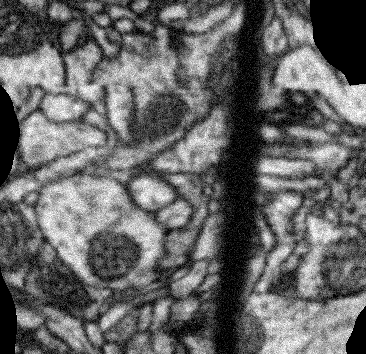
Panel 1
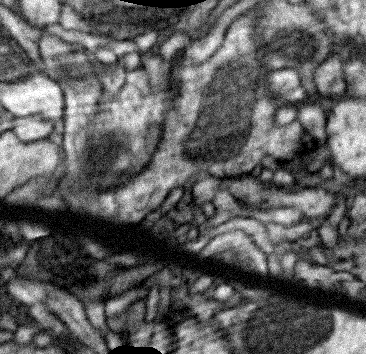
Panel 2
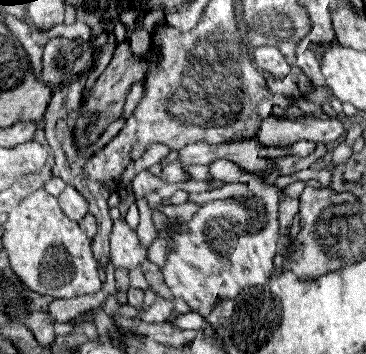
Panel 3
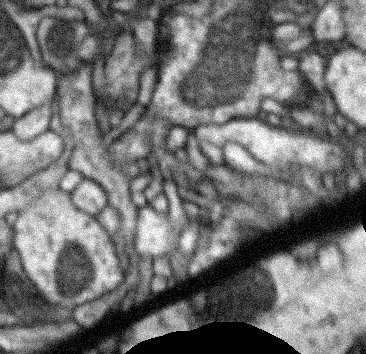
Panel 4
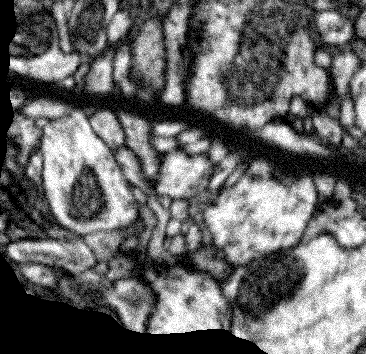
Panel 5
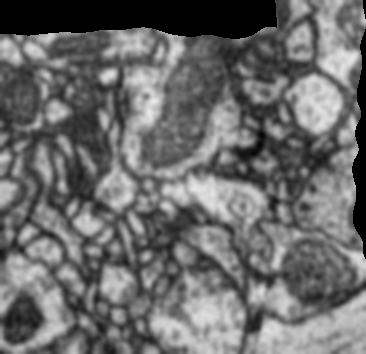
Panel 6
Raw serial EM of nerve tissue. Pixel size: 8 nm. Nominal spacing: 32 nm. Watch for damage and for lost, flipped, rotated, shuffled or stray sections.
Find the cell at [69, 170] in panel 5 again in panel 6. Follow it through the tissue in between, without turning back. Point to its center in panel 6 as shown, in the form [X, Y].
[22, 309]

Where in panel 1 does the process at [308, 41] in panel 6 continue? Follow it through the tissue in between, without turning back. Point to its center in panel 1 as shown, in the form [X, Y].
[273, 39]

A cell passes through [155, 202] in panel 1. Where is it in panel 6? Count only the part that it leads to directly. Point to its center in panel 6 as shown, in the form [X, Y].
[45, 249]

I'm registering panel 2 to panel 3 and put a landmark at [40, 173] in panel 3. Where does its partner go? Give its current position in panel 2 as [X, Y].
[45, 183]

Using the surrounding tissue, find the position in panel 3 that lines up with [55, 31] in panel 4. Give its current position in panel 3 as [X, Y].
[60, 51]

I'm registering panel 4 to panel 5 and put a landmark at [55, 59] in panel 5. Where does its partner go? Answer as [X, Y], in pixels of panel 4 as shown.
[27, 77]

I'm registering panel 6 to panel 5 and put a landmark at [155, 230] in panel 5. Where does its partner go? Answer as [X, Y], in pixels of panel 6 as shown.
[95, 340]

